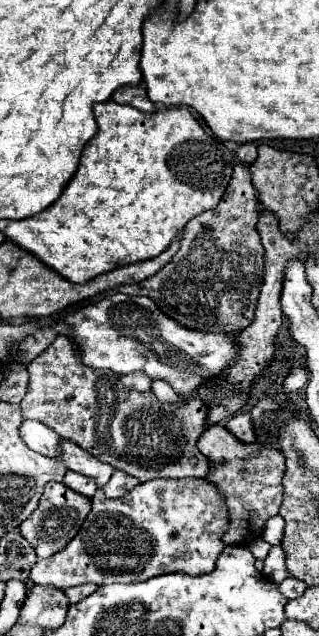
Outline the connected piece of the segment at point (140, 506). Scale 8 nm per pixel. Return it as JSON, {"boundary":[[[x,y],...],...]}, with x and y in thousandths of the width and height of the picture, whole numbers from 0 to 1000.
{"boundary":[[[188,690],[182,715],[169,719],[188,725],[207,737],[245,741],[276,750],[301,750],[307,772],[288,781],[288,803],[257,822],[238,844],[182,869],[169,869],[150,879],[119,882],[100,898],[94,910],[119,920],[169,920],[182,926],[213,926],[263,917],[295,920],[332,920],[332,917],[414,917],[414,914],[458,914],[470,907],[520,904],[520,901],[583,901],[583,904],[639,904],[677,892],[677,879],[708,860],[696,844],[715,835],[715,797],[702,791],[702,778],[671,766],[671,759],[646,753],[583,750],[583,753],[476,753],[433,766],[420,766],[395,781],[382,785],[332,785],[313,766],[345,753],[351,734],[295,722],[276,709],[257,709],[238,697],[219,697],[213,690]]]}

